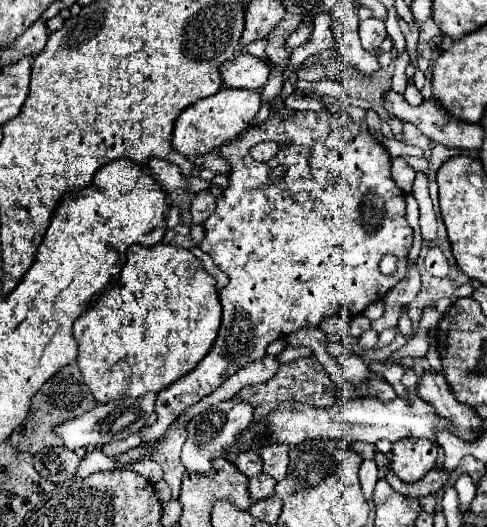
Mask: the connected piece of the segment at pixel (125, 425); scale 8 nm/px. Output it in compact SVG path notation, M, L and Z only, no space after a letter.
M149 392L141 398L119 398L115 402L97 404L95 408L91 408L83 416L69 420L67 424L61 424L57 428L57 434L63 438L63 444L69 450L75 450L79 446L97 446L97 444L107 444L113 440L123 440L129 434L135 434L145 426L147 418L155 410L155 398L157 398L157 394Z

